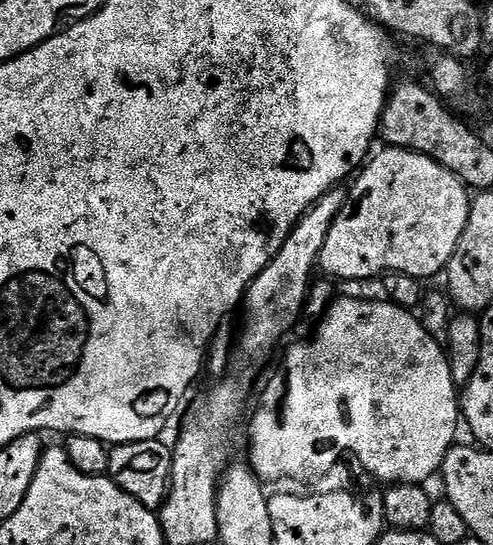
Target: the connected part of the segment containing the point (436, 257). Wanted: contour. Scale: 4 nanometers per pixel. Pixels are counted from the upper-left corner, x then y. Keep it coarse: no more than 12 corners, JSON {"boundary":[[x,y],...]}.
{"boundary":[[413,150],[373,153],[322,244],[329,279],[427,280],[470,191]]}

